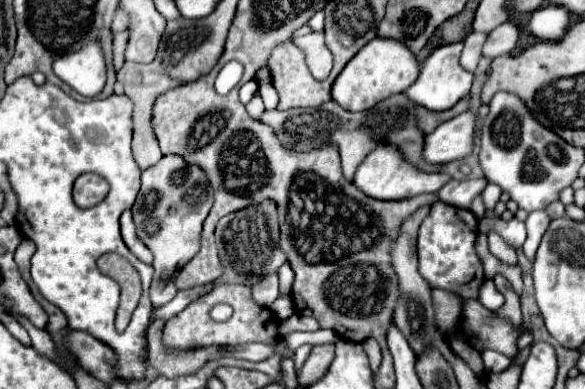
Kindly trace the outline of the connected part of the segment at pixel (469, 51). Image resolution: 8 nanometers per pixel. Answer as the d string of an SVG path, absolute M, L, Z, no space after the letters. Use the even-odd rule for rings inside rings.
M469 33L465 37L461 59L459 59L459 63L465 71L471 71L471 73L475 71L479 59L481 59L481 45L485 43L485 37L487 37L487 33Z

